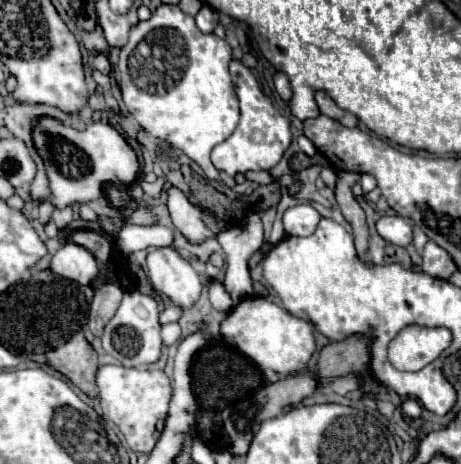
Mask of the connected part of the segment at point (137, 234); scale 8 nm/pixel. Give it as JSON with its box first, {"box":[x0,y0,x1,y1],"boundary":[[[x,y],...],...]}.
{"box":[116,223,174,255],"boundary":[[[128,223],[120,229],[120,233],[116,233],[116,247],[126,255],[146,247],[166,247],[172,245],[172,241],[174,241],[174,231],[162,225],[138,227]]]}

